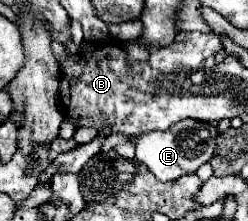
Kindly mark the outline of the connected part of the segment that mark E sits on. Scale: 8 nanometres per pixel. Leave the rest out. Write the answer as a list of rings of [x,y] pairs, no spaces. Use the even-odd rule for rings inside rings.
[[[180,121],[164,133],[148,133],[136,141],[136,163],[146,165],[160,181],[176,181],[186,173],[194,173],[202,163],[208,163],[214,153],[216,127],[196,121]]]

